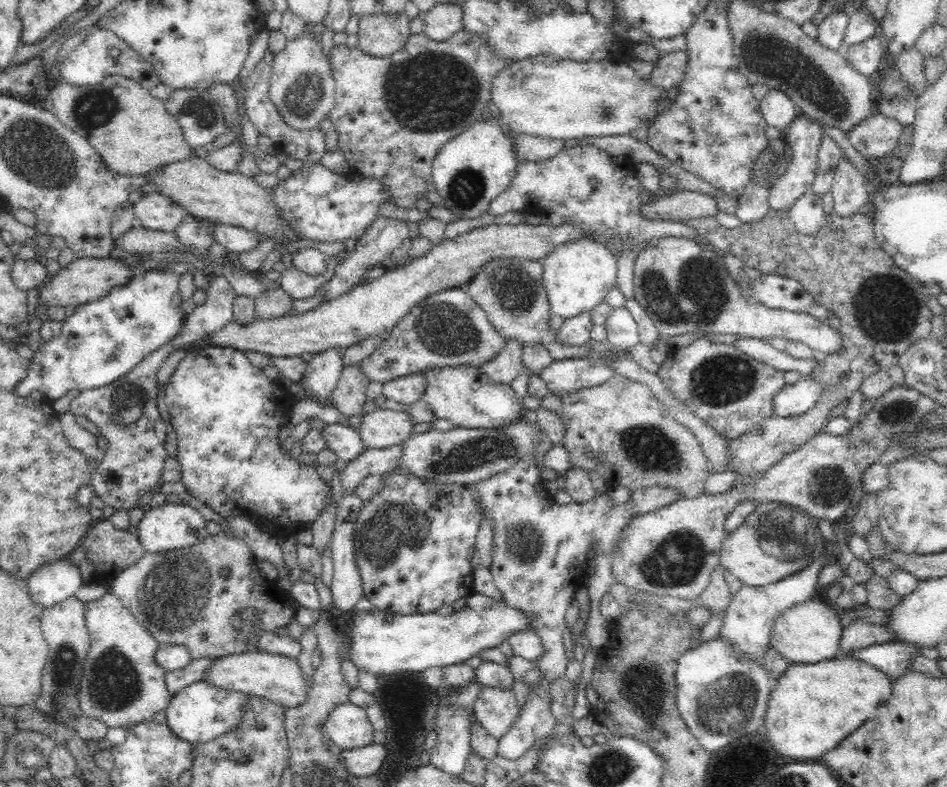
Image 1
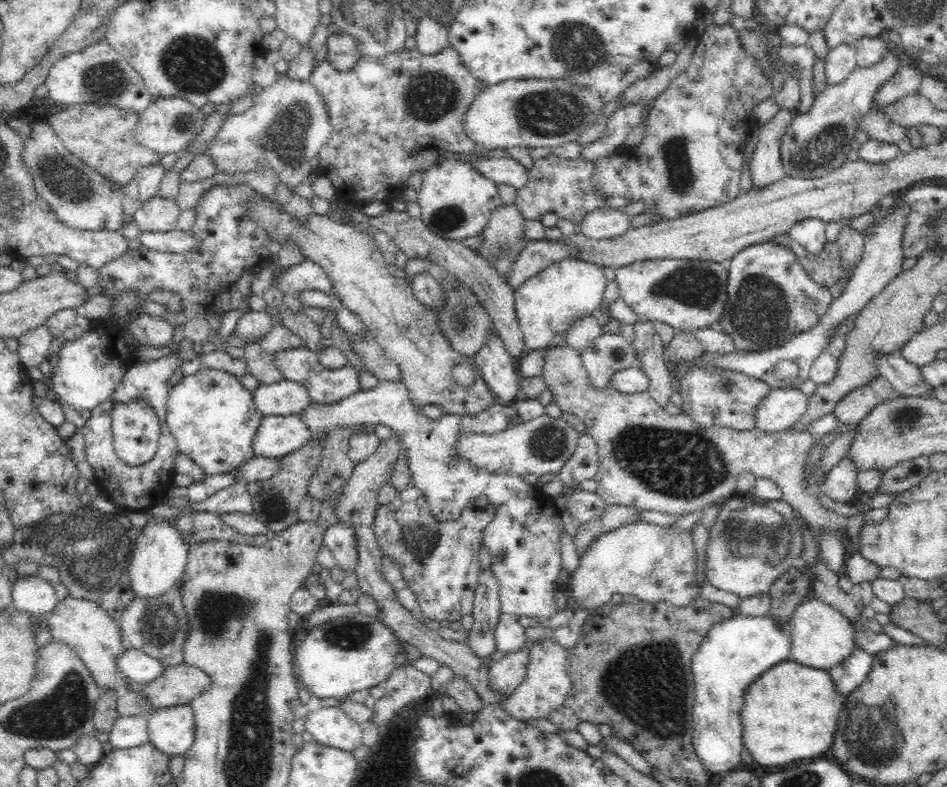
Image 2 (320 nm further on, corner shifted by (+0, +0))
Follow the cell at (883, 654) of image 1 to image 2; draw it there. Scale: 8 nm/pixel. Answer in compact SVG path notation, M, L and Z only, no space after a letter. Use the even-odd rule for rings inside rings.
M856 646L854 652L843 663L827 670L828 675L832 677L834 691L838 695L850 694L858 684L862 684L862 680L870 672L870 666L872 666L872 655Z

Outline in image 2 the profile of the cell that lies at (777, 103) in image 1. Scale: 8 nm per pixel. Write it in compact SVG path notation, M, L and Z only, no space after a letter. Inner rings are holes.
M781 108L767 124L761 126L759 140L749 161L752 189L763 189L785 177L780 161L780 138L792 122L795 111Z

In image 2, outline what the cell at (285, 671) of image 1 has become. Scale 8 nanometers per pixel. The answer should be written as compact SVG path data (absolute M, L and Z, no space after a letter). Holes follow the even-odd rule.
M180 663L166 667L160 676L142 684L140 695L144 697L144 707L149 714L154 711L189 704L210 684L210 676L196 666Z

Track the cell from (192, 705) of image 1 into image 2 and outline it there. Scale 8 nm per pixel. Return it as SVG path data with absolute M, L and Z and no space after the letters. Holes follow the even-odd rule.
M188 704L171 706L148 715L149 741L166 755L183 755L194 742L194 713Z

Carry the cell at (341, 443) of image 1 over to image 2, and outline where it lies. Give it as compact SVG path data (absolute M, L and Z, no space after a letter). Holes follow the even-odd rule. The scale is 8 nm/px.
M270 415L263 417L257 436L251 445L255 456L264 458L282 457L302 449L310 440L310 430L302 423L300 415Z

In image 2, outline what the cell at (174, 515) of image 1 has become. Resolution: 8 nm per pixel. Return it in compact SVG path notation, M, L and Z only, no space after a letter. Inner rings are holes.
M149 517L146 527L141 530L138 538L135 539L134 550L129 565L130 589L135 597L140 599L154 598L166 594L169 588L178 584L184 573L184 566L188 556L189 543L180 536L180 532L175 526L172 526L166 519L156 519Z

